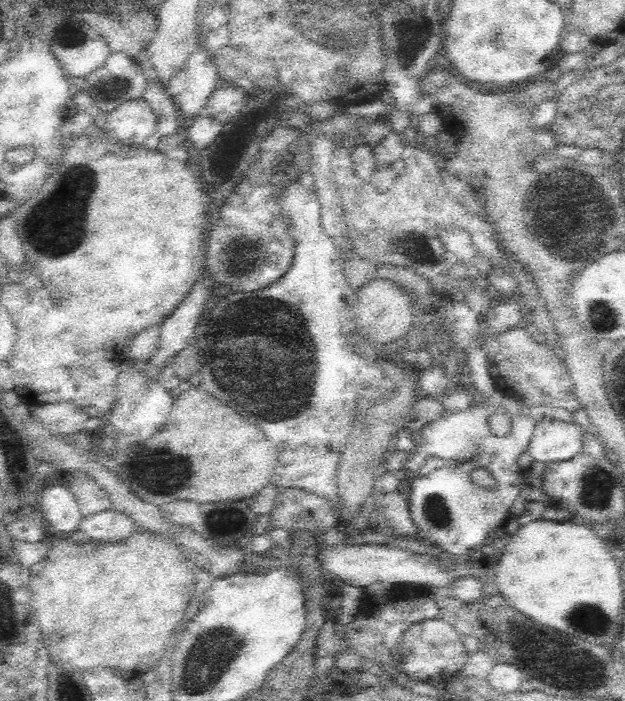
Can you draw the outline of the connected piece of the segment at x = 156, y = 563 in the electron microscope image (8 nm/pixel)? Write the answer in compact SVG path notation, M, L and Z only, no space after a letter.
M135 530L122 542L52 542L49 553L29 568L28 581L32 610L51 660L68 672L104 666L143 674L156 665L190 604L192 592L199 594L202 589L195 577L200 568L188 562L193 560L191 554L184 554L184 546L168 534Z

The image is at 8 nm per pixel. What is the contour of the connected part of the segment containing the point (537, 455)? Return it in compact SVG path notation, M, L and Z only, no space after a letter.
M544 418L530 436L527 451L536 462L560 462L570 460L582 450L582 442L591 435L576 422Z

